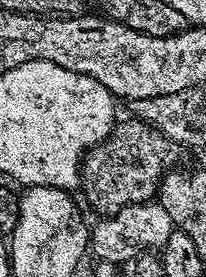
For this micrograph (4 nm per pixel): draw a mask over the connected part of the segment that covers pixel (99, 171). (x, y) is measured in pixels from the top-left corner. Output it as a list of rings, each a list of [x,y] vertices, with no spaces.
[[[129,117],[126,123],[118,122],[113,132],[109,134],[97,147],[92,147],[86,153],[84,162],[84,186],[81,189],[83,196],[101,217],[112,217],[123,207],[130,207],[132,203],[148,203],[158,194],[161,178],[167,171],[165,165],[165,150],[171,143],[154,127],[141,122],[138,118]]]

